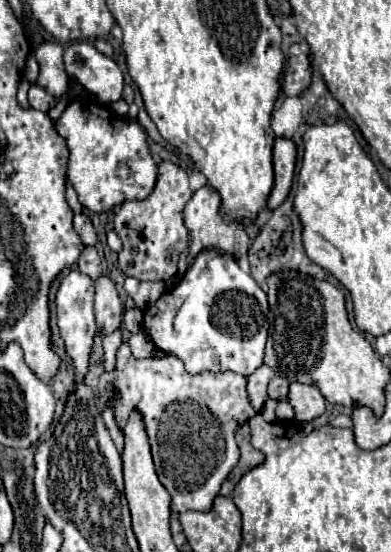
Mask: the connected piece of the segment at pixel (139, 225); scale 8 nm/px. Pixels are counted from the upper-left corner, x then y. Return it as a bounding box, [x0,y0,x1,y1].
[114,161,192,281]

